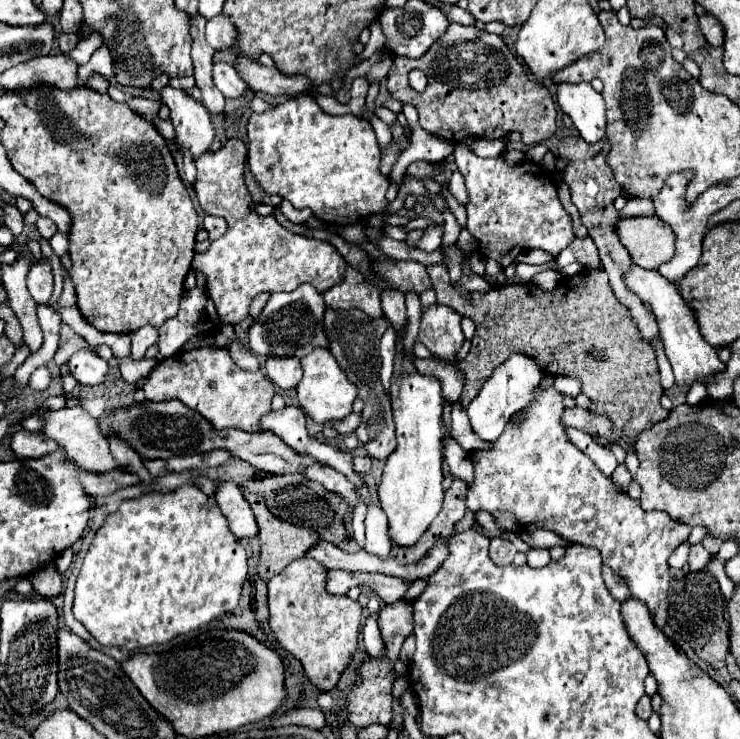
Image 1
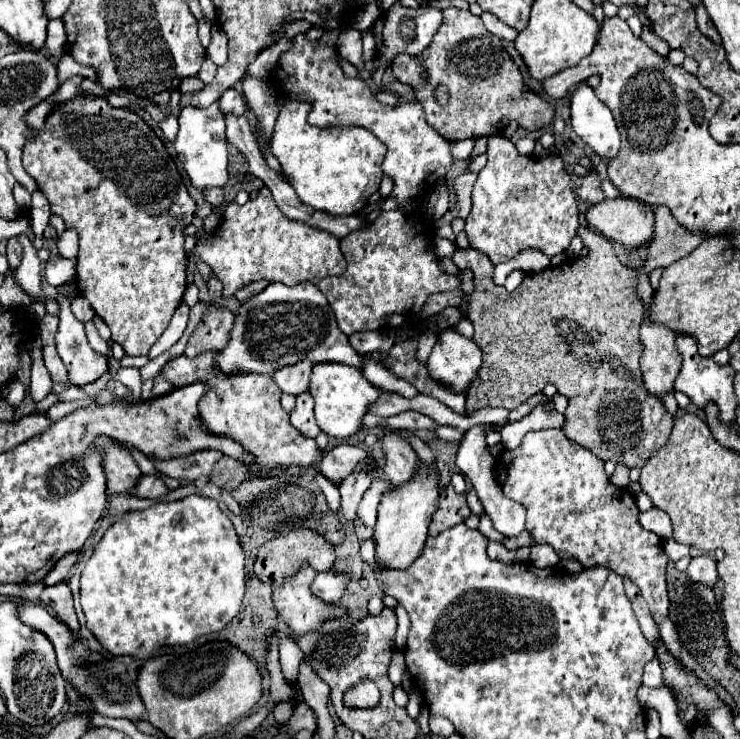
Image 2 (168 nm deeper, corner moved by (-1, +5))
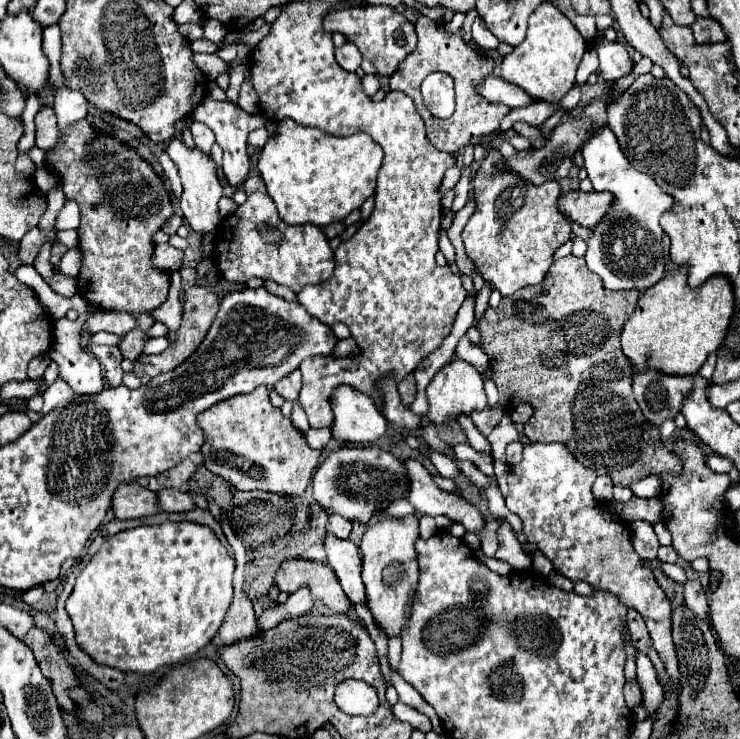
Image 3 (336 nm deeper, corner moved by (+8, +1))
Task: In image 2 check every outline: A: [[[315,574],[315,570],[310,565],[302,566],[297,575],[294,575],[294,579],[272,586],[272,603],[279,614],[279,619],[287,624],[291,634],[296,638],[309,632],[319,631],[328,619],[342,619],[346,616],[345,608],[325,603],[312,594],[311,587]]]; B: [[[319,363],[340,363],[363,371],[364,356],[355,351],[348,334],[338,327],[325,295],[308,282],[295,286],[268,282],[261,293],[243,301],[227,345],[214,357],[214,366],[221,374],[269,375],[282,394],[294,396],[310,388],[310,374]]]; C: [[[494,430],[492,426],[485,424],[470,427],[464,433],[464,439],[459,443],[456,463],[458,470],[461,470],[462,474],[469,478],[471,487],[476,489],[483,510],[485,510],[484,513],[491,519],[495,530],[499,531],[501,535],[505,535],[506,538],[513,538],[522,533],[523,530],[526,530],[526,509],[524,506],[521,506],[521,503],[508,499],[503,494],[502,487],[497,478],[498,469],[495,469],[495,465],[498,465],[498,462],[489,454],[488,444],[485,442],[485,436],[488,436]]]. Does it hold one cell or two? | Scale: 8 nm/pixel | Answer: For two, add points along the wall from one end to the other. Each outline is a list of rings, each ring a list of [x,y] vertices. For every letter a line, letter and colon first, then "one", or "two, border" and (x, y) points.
A: one
B: two, border (313, 364), (304, 359), (295, 364), (283, 366), (272, 375)
C: one

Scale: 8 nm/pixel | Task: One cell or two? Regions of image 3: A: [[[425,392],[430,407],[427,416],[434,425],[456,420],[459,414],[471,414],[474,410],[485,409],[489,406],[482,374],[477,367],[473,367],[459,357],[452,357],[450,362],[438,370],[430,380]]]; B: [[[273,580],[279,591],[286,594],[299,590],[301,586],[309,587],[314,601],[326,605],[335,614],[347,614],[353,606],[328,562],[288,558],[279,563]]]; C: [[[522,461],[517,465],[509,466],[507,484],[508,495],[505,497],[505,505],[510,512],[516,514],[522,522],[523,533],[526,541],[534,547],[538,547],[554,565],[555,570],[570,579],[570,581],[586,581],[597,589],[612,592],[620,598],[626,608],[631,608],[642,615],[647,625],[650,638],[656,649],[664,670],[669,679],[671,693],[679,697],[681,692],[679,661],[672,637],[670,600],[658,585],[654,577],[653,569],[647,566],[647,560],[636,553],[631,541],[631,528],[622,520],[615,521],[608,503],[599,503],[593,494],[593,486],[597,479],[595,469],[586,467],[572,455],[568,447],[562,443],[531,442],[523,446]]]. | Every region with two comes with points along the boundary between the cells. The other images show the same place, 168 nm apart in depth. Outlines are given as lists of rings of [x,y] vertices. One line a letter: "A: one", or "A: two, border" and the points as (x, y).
A: one
B: one
C: one

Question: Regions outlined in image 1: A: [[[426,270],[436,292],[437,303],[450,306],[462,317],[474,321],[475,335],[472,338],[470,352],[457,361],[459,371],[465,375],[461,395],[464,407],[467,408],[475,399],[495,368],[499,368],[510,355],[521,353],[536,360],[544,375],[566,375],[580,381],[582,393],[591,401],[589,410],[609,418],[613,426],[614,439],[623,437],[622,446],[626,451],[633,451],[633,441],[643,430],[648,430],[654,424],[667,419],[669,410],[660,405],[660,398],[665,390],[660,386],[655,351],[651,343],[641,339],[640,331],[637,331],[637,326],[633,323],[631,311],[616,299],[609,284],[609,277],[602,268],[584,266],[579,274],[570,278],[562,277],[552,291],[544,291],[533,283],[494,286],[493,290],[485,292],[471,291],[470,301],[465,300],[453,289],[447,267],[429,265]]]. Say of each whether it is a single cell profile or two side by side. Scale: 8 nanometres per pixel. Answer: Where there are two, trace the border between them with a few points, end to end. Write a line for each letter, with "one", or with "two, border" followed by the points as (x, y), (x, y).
A: one

